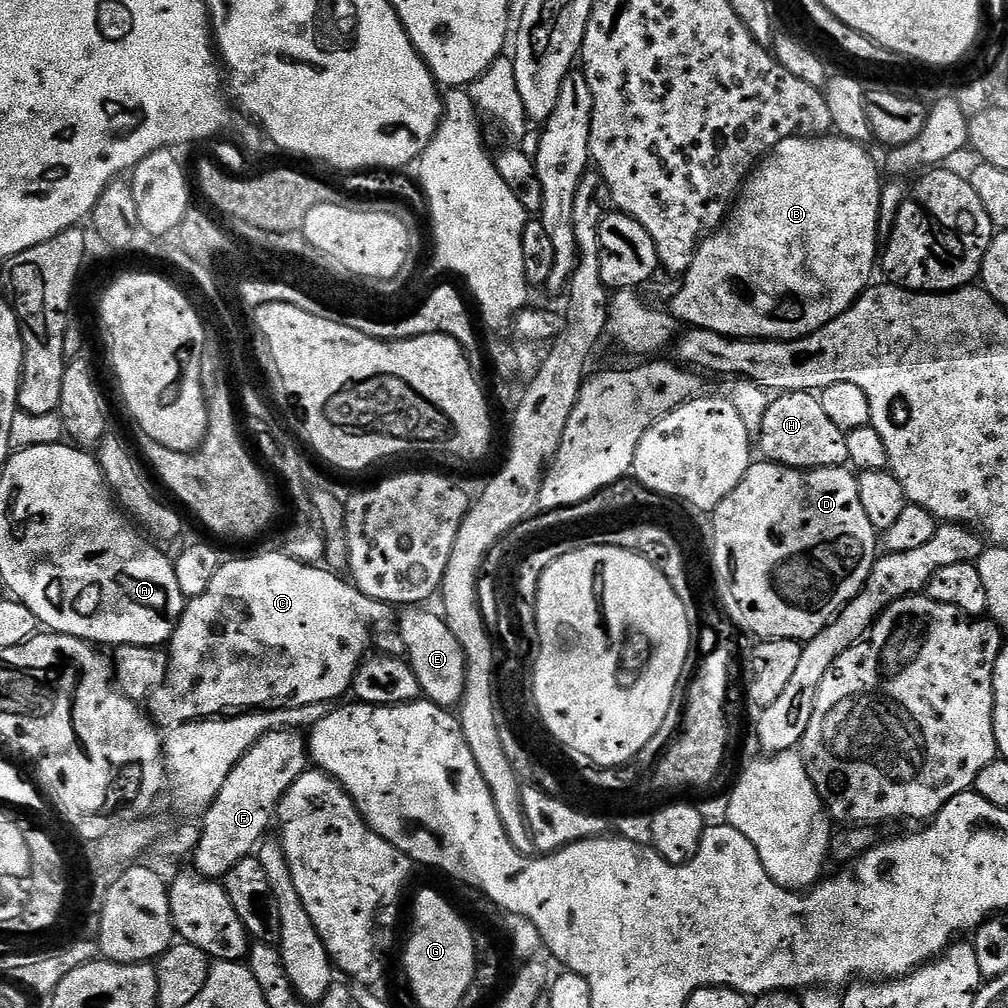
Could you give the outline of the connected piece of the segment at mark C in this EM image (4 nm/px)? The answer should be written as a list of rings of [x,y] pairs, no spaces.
[[[284,550],[282,552],[264,552],[261,556],[248,556],[245,560],[225,559],[220,565],[218,574],[214,574],[214,578],[211,579],[210,586],[206,586],[203,594],[193,596],[185,603],[184,613],[176,622],[176,631],[173,632],[170,641],[168,675],[164,678],[163,687],[156,689],[150,700],[150,703],[152,702],[151,719],[160,726],[165,726],[164,724],[175,726],[193,720],[216,718],[229,710],[268,710],[273,706],[297,708],[298,706],[339,701],[341,699],[339,696],[344,691],[347,693],[351,689],[356,670],[373,643],[373,629],[377,625],[383,625],[389,619],[387,616],[394,612],[393,605],[367,597],[356,588],[354,583],[349,582],[343,576],[344,581],[340,576],[343,575],[337,574],[327,567],[304,564],[302,561],[295,560]]]

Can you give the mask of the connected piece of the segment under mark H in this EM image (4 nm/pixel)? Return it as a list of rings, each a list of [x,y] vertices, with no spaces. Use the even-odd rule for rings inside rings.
[[[785,392],[773,399],[766,418],[762,418],[758,452],[767,463],[801,470],[842,468],[848,464],[846,433],[822,411],[819,395],[810,392]]]

